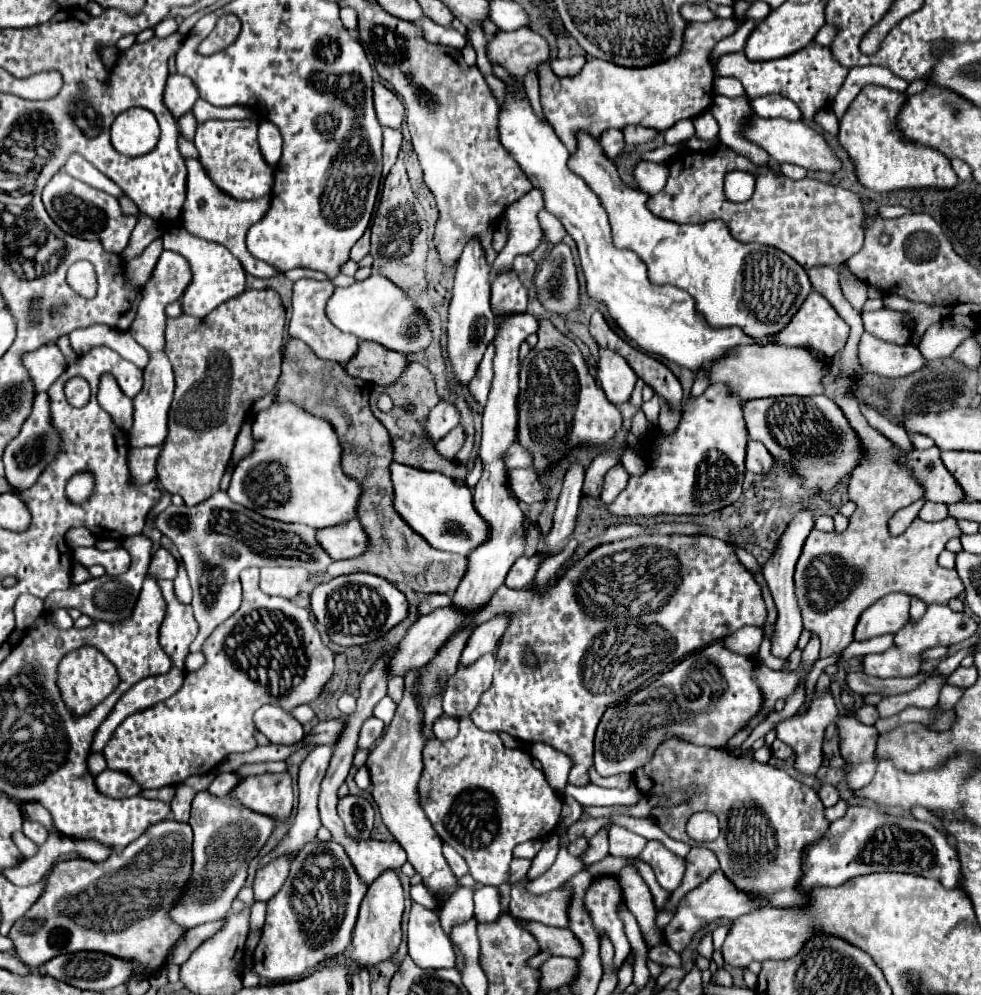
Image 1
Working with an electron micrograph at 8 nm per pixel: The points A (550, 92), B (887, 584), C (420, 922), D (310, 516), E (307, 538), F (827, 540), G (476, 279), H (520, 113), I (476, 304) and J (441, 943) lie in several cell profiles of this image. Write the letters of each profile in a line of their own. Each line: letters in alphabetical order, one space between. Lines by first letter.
A
B F
C J
D
E
G I
H

